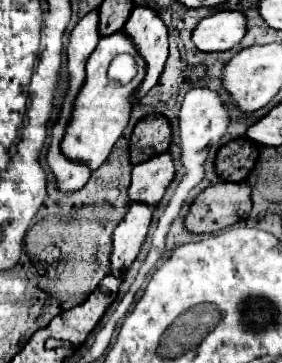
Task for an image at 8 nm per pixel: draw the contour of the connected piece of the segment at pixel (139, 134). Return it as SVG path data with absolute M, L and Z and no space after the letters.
M164 115L144 117L132 133L130 141L130 161L142 163L158 153L168 151L172 143L172 125Z

